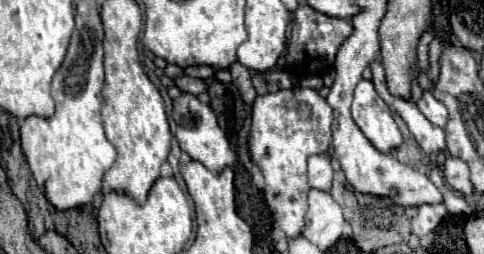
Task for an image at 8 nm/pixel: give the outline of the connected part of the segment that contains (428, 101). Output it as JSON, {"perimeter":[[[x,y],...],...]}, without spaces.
{"perimeter":[[[424,90],[422,92],[422,98],[418,100],[418,108],[420,108],[420,112],[432,122],[432,124],[436,124],[436,126],[446,126],[446,122],[448,122],[448,110],[446,110],[446,106],[440,102],[440,100],[436,100],[434,96],[432,96],[432,92],[430,90]]]}

